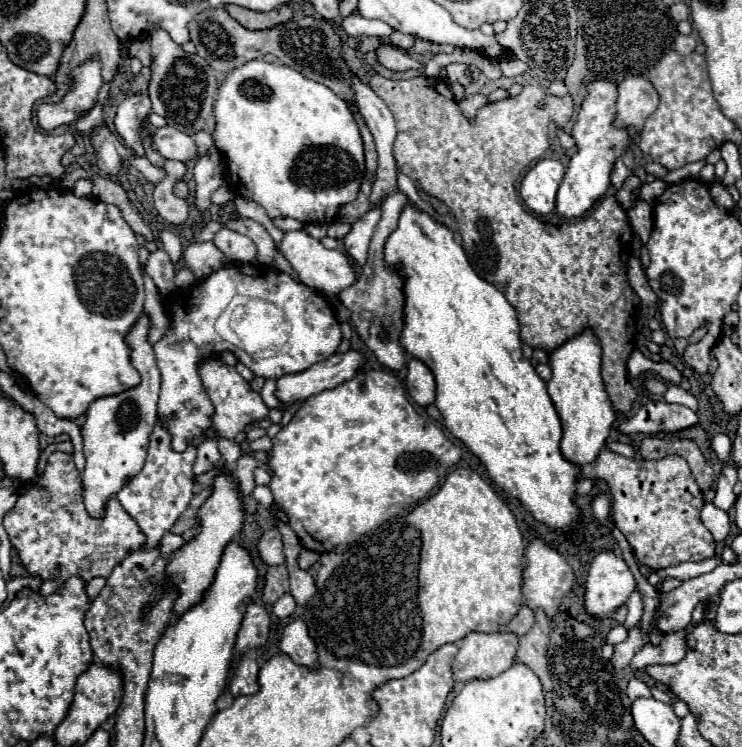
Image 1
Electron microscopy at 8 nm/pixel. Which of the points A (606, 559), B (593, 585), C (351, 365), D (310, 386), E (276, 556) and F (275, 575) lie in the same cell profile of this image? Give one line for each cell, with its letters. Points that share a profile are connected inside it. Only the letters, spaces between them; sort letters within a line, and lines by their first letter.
A B
C D
E
F

